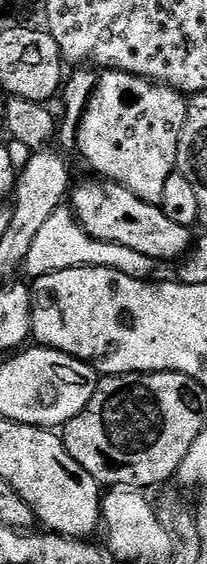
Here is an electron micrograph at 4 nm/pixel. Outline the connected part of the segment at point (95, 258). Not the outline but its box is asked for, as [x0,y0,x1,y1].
[24,207,160,280]

